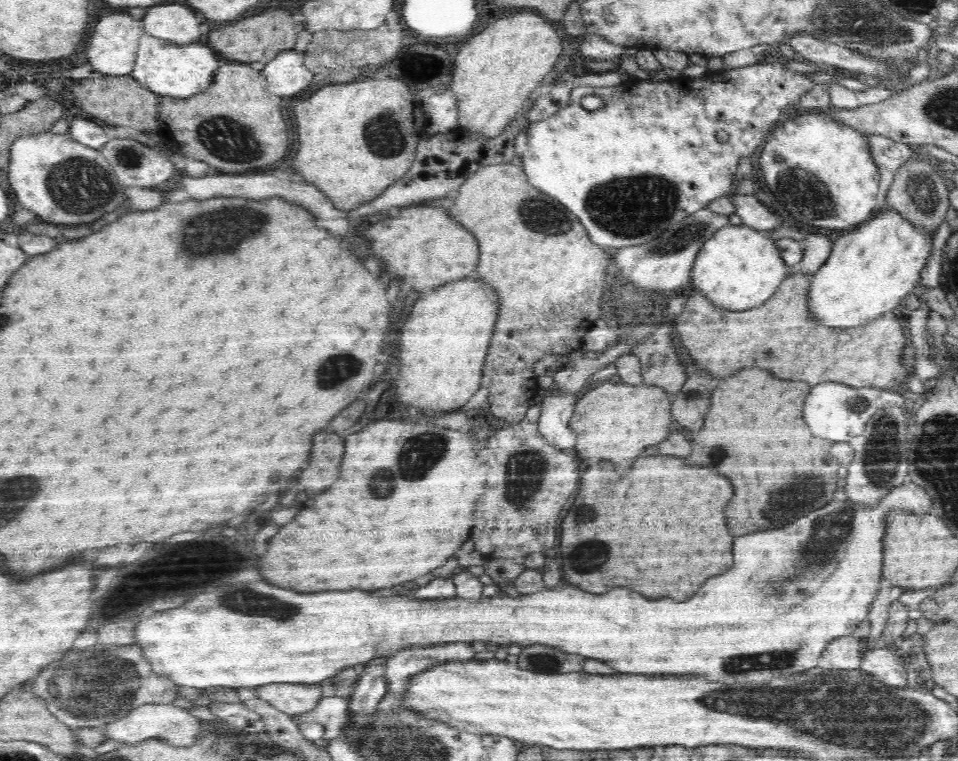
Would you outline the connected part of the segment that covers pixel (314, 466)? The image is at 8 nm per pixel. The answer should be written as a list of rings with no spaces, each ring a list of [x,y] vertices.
[[[318,432],[314,436],[314,448],[308,460],[308,468],[298,479],[310,498],[330,488],[337,480],[342,454],[344,454],[344,440],[338,438],[336,434]]]

